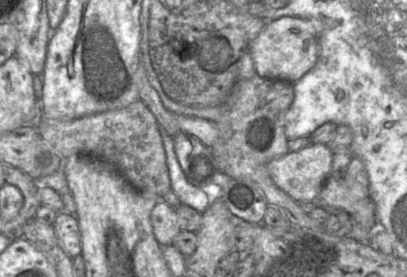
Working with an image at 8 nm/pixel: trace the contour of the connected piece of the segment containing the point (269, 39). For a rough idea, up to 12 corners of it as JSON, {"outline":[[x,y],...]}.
{"outline":[[311,21],[267,22],[248,52],[260,77],[296,82],[315,66]]}

